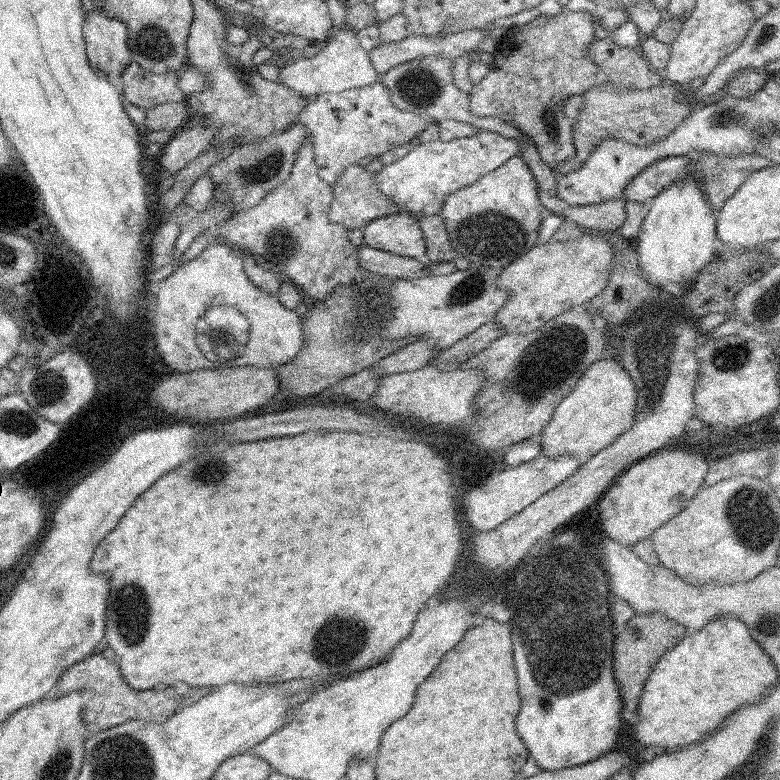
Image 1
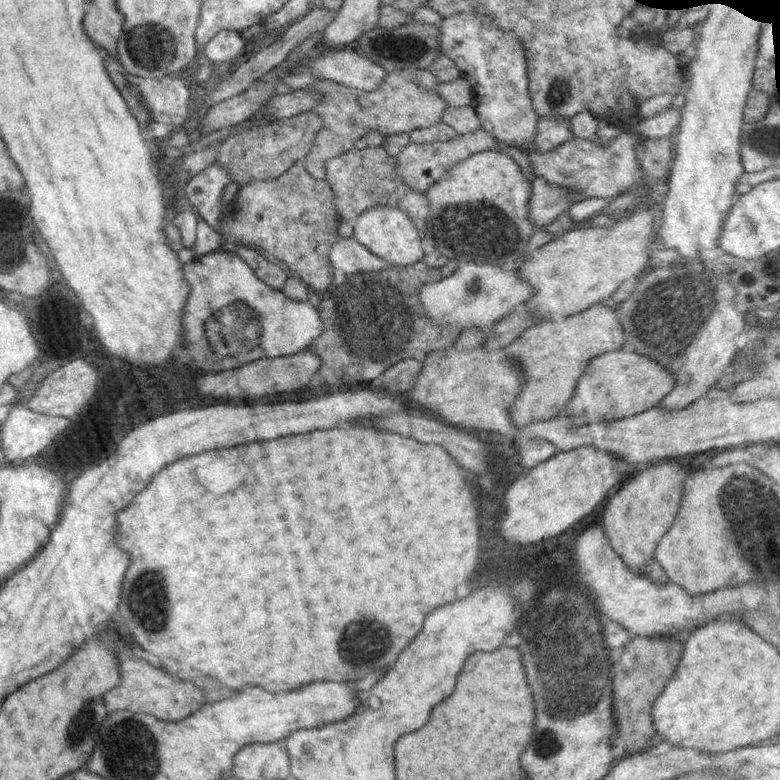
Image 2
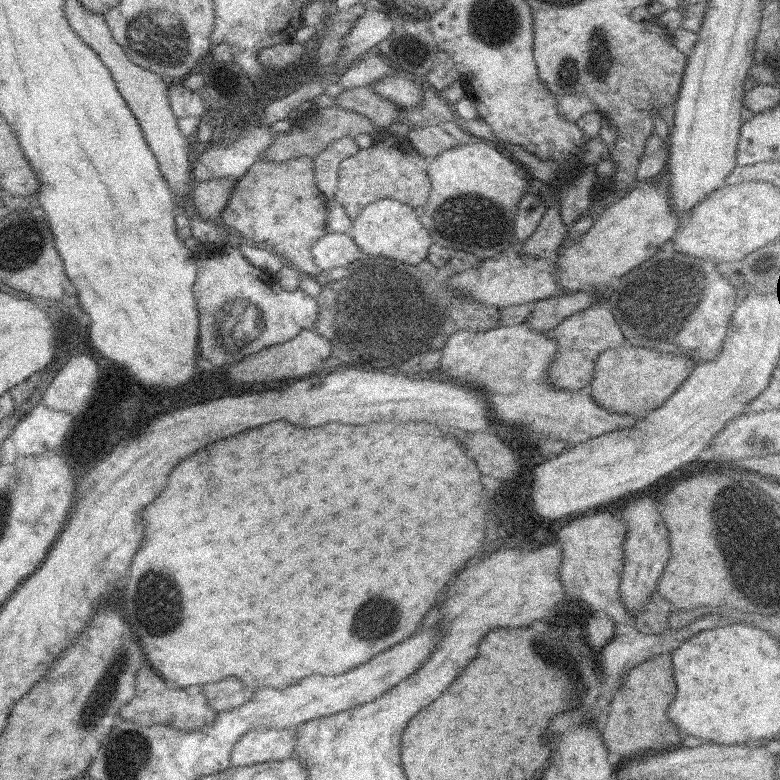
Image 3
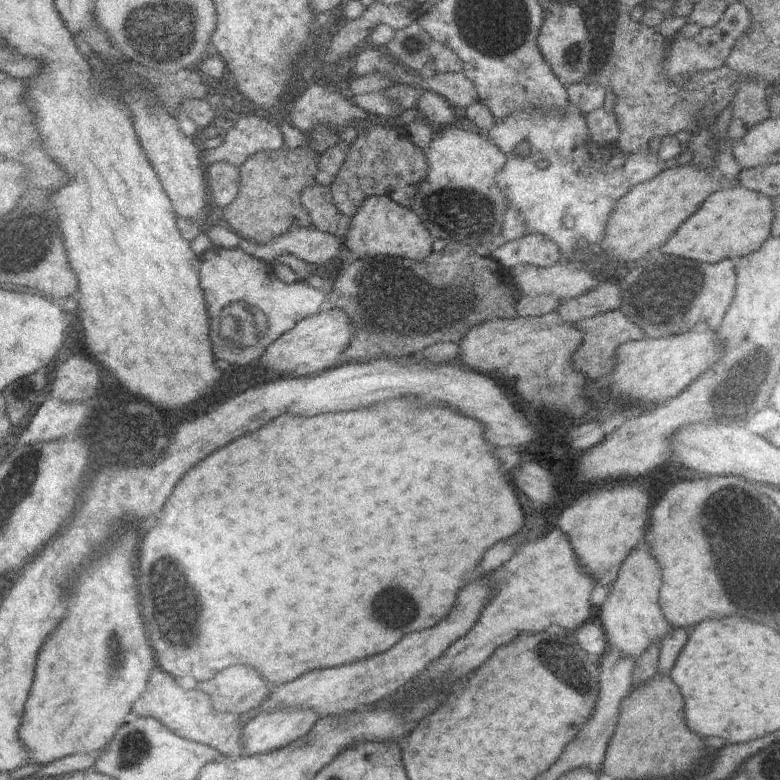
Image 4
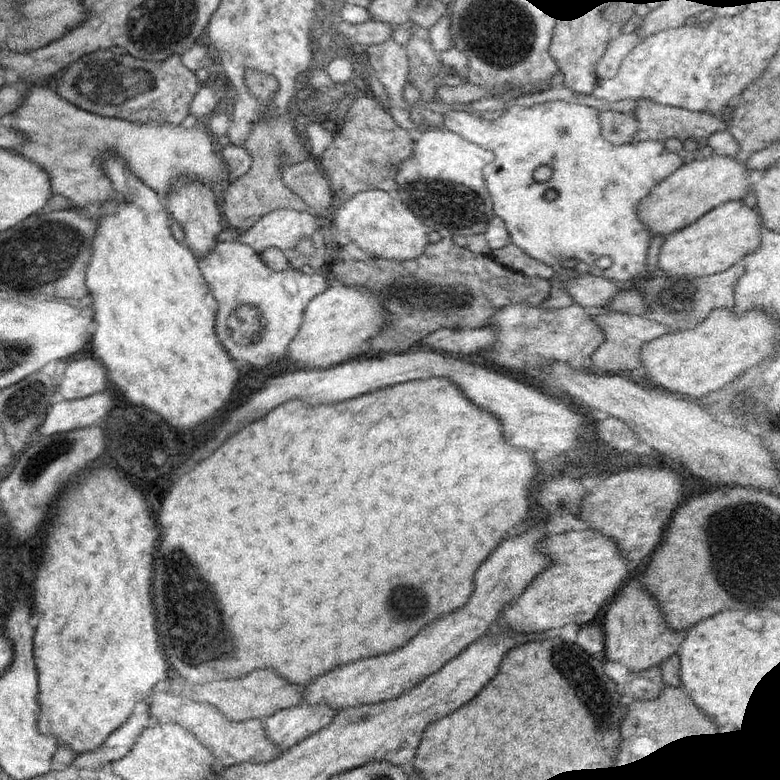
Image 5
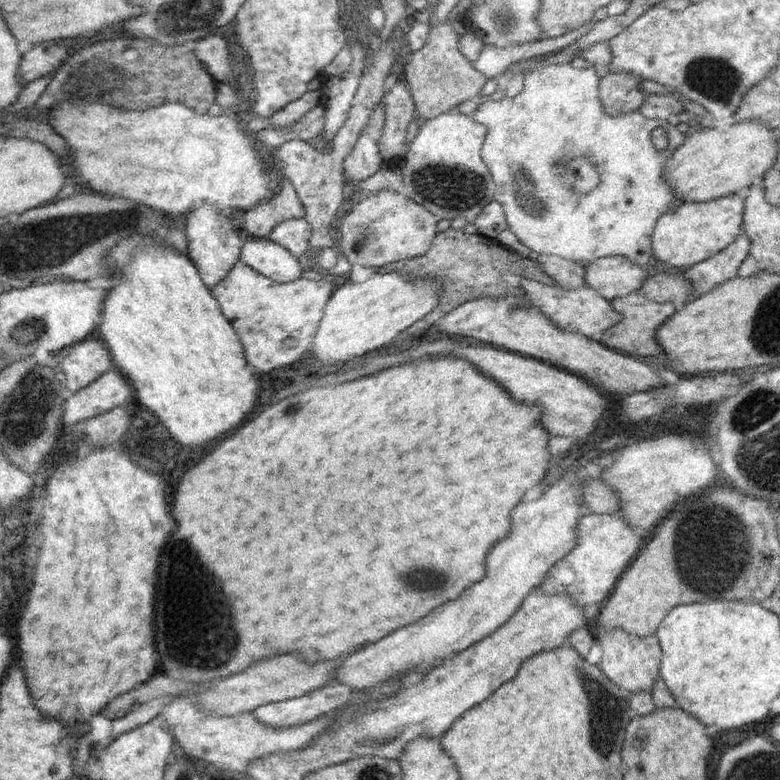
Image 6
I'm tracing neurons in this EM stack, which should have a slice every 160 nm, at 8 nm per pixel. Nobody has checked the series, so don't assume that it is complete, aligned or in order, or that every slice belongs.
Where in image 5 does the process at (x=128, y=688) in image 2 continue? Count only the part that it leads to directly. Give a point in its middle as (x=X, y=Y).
(x=233, y=743)

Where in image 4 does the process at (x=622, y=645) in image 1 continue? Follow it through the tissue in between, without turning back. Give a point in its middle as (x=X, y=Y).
(x=651, y=740)

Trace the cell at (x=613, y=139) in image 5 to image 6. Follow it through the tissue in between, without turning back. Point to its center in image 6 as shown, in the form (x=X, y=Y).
(x=620, y=92)

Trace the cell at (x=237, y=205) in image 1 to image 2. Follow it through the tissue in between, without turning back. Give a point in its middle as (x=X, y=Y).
(x=262, y=154)

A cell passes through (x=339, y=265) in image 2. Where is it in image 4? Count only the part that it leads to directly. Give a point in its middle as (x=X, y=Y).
(x=314, y=247)

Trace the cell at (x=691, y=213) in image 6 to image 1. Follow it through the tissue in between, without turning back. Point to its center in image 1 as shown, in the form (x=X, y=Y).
(x=779, y=201)

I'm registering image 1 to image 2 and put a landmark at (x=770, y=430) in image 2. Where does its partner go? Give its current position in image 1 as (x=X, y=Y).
(x=765, y=442)

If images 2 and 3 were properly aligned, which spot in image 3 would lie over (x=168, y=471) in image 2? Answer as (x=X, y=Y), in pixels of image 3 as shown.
(x=163, y=476)

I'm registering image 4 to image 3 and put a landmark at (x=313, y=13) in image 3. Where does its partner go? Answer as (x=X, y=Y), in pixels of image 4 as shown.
(x=313, y=13)

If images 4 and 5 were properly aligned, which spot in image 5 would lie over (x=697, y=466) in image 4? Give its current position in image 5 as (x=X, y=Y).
(x=709, y=474)

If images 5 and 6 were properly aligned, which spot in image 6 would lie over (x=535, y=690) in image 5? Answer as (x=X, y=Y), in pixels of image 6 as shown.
(x=542, y=690)

